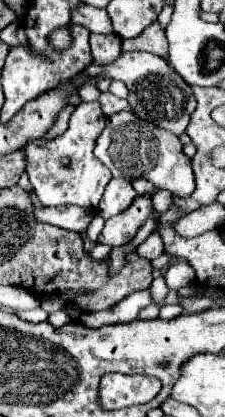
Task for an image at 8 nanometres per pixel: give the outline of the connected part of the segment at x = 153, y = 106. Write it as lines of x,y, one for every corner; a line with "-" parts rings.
122,52
112,64
100,66
96,62
90,62
84,68
84,72
90,78
106,76
110,80
122,80
126,84
128,92
130,92
128,102
130,102
132,112
136,112
136,116
140,116
142,120
154,122
158,128
164,128
164,130
180,136
186,130
186,126
190,124
190,116
192,116
194,108
196,108
196,98
192,94
192,88
158,54

